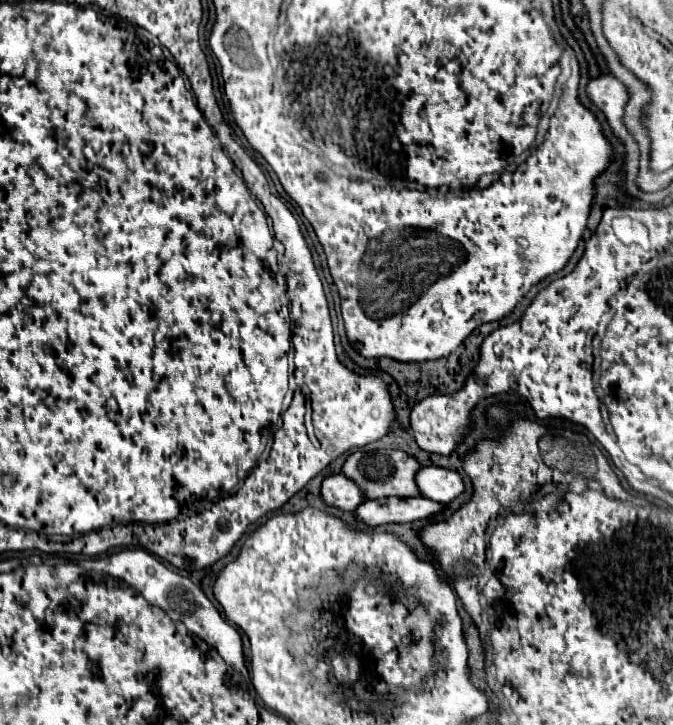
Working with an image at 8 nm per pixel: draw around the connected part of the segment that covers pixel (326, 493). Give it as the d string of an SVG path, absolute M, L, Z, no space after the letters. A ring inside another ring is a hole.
M342 473L326 477L322 481L320 495L328 507L336 507L340 511L354 511L362 503L362 493L354 485L354 481L350 481Z

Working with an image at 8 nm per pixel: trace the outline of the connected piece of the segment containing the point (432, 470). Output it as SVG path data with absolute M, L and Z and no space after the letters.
M422 467L416 473L416 485L420 495L438 503L450 503L464 491L464 483L456 471L442 467Z

